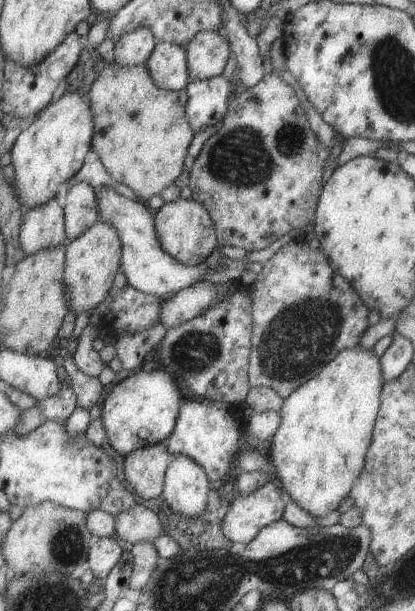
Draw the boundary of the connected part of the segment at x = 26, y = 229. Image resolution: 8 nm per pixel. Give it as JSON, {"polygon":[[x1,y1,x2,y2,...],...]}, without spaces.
{"polygon":[[56,197,23,211,18,240,25,256,67,243,64,213]]}

